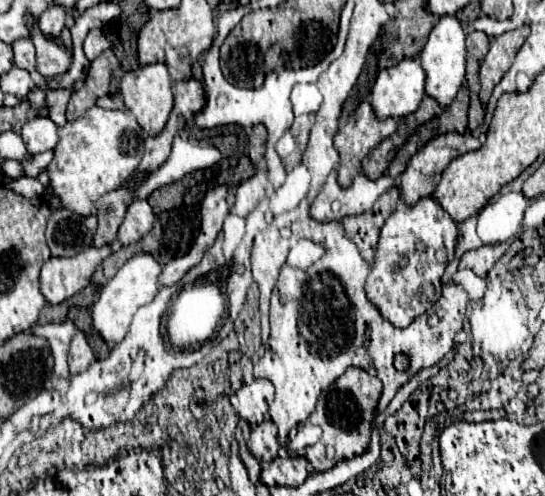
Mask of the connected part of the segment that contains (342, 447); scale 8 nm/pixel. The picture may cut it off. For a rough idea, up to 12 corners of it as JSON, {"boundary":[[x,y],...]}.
{"boundary":[[350,367],[308,419],[322,437],[298,453],[316,471],[364,453],[380,379]]}

